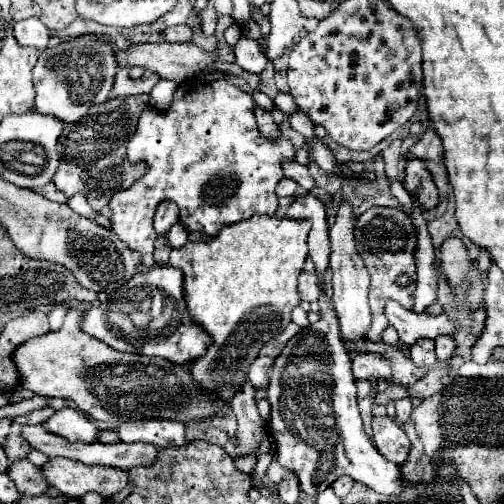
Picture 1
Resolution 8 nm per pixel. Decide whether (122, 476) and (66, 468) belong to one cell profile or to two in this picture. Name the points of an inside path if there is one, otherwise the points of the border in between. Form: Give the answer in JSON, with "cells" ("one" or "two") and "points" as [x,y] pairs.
{"cells":"one","points":[[87,472]]}

